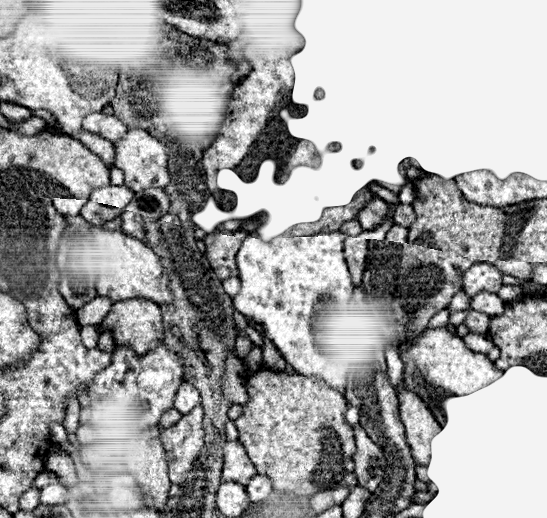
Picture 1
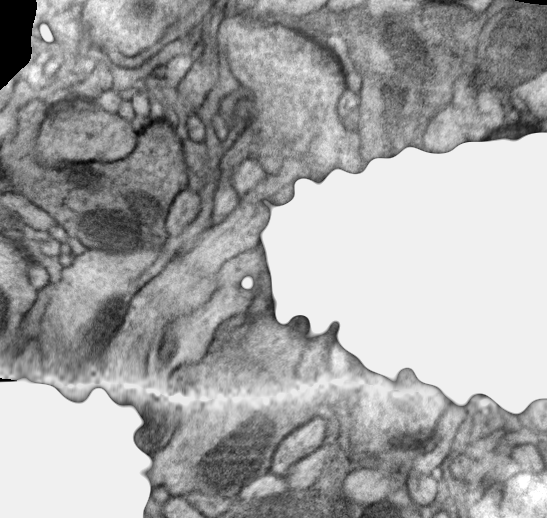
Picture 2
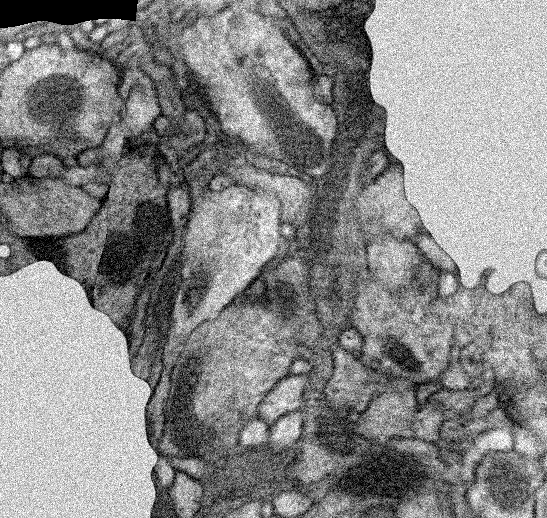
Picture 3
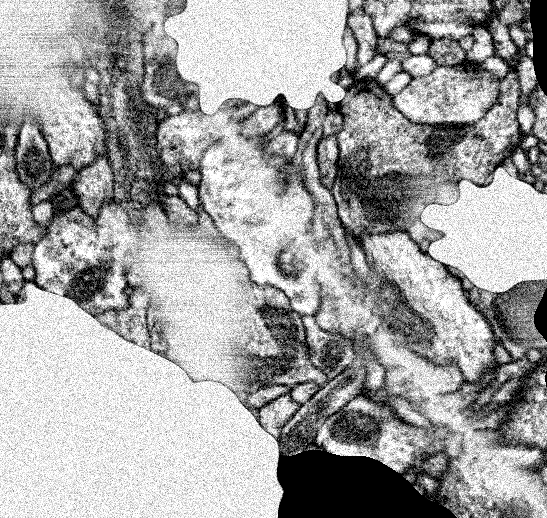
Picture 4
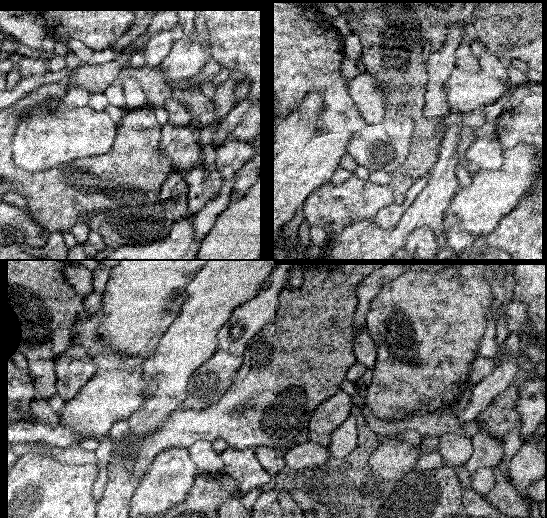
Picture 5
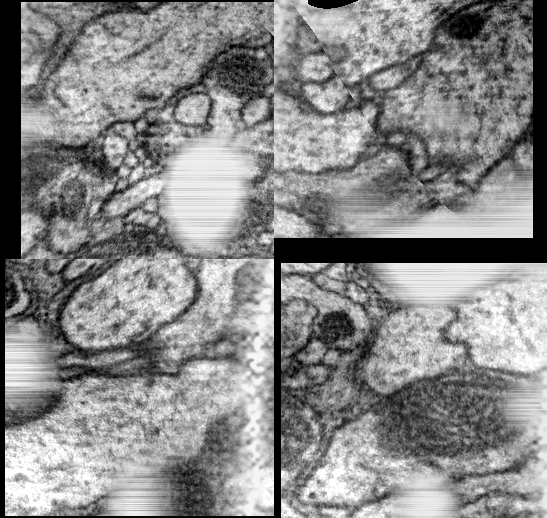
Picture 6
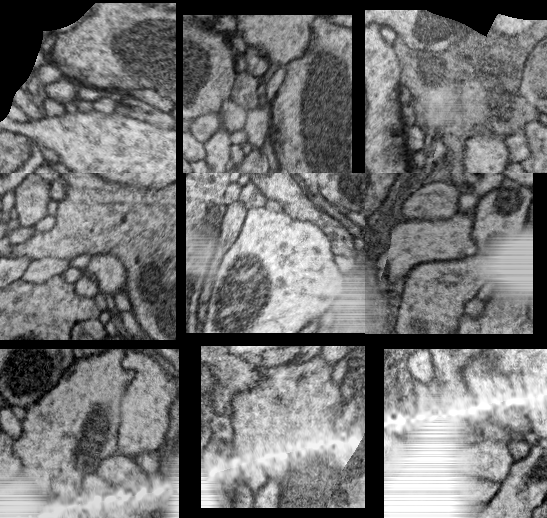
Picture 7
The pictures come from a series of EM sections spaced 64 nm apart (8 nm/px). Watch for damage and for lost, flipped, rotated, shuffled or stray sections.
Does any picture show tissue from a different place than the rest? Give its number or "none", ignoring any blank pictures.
6

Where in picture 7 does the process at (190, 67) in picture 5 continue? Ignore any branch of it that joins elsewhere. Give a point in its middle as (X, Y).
(218, 149)

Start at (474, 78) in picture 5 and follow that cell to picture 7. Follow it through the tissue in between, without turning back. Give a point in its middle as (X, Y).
(488, 156)

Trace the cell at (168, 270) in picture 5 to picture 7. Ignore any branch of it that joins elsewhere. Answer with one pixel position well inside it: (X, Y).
(73, 426)

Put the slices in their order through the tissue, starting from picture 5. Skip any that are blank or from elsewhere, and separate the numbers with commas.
5, 2, 4, 3, 1, 7

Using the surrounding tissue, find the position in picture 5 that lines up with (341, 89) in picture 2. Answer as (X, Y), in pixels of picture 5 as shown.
(342, 59)

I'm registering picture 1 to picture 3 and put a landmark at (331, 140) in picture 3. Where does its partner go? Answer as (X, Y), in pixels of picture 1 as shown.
(209, 188)

